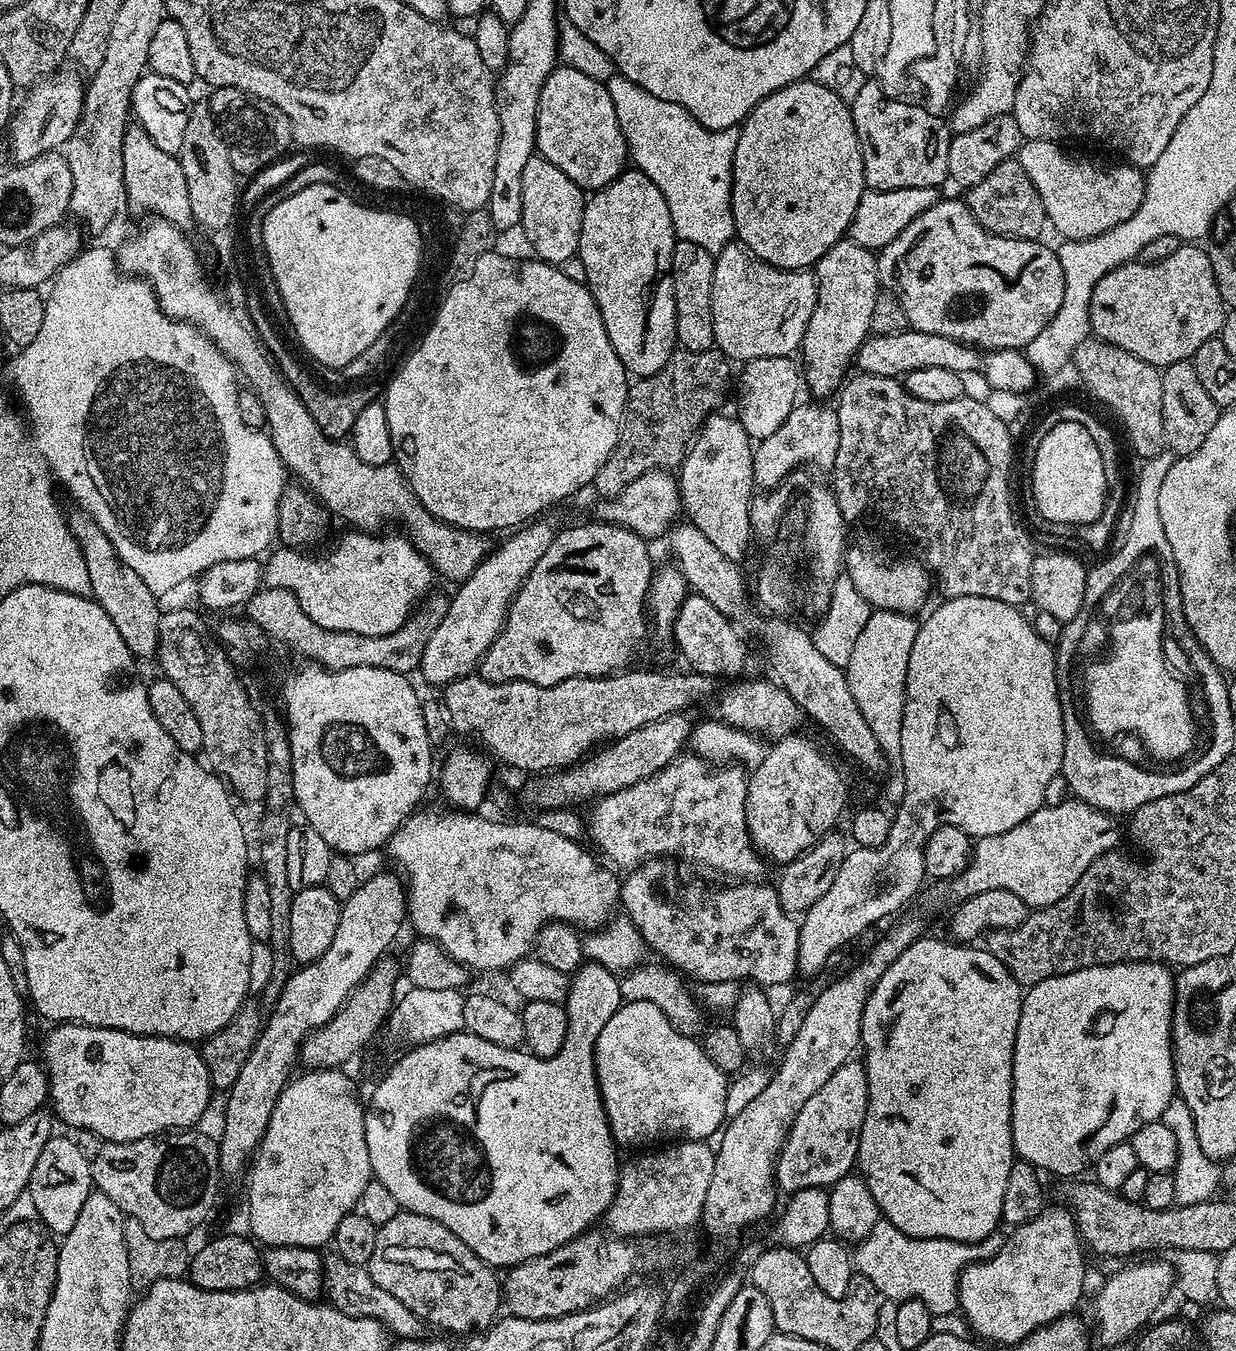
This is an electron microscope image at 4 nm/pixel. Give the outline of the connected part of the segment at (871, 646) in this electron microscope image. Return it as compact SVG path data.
M882 608L871 613L862 629L846 667L850 694L862 714L867 728L874 732L885 753L900 751L904 704L908 700L908 667L910 654L914 650L914 638L918 629L917 621L907 612L892 612Z

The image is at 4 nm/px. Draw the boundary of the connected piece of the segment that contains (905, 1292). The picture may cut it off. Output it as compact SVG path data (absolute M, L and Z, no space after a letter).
M882 1218L872 1227L868 1238L857 1245L858 1250L855 1249L853 1263L857 1271L859 1273L861 1271L865 1275L863 1277L872 1283L885 1299L890 1298L892 1302L920 1299L934 1316L940 1316L940 1314L948 1314L959 1307L960 1278L964 1269L972 1263L992 1259L1003 1251L1005 1244L1000 1235L1001 1233L995 1232L989 1235L987 1239L977 1242L922 1239L902 1232L893 1226L889 1220Z

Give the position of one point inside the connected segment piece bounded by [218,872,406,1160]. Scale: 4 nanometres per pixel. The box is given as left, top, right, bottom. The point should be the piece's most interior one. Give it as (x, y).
(370, 917)

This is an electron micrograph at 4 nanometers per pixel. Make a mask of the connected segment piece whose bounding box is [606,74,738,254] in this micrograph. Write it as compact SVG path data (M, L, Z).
M613 74L607 80L606 87L610 94L610 102L614 102L614 114L618 114L618 126L622 130L624 141L628 143L631 163L639 171L644 172L646 178L650 178L650 182L654 182L654 186L658 186L658 190L662 190L662 198L666 198L666 206L670 210L670 218L672 219L672 225L677 237L686 242L698 242L698 246L702 246L706 251L713 254L719 252L734 236L734 225L732 223L732 159L734 158L734 150L736 149L737 129L724 128L720 132L712 132L706 126L699 124L682 106L678 106L674 102L666 102L662 98L654 98L654 94L642 90L642 86L630 82L626 77L619 74Z

